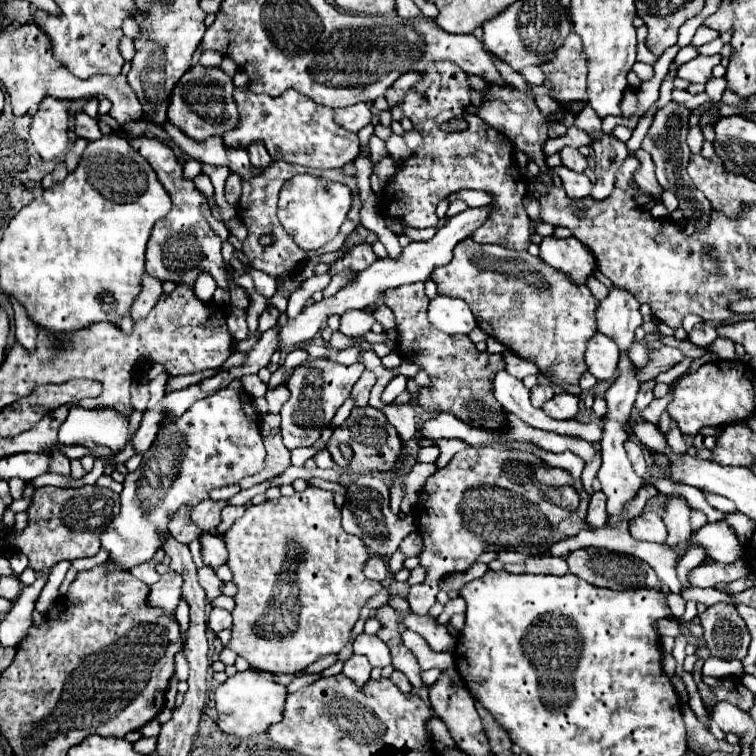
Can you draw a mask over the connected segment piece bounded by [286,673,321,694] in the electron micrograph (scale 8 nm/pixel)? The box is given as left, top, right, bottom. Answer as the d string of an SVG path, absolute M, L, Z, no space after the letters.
M304 673L304 674L295 676L291 684L289 684L289 686L286 687L287 693L288 694L293 693L296 690L299 690L300 688L307 686L308 684L312 684L312 682L315 682L316 680L319 680L320 678L321 678L321 673L318 673L318 674Z

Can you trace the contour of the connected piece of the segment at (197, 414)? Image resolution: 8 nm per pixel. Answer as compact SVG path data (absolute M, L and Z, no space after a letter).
M238 378L236 382L230 382L224 390L218 390L216 394L210 394L208 398L200 398L200 402L196 402L190 410L186 410L184 416L180 418L172 418L172 414L164 416L164 422L160 422L160 430L152 446L142 458L142 464L138 466L136 472L126 474L124 490L120 494L120 514L100 534L102 548L108 550L108 560L106 560L108 572L116 568L130 570L134 566L140 566L142 562L152 560L156 552L162 550L168 538L170 516L176 514L182 506L196 506L202 500L210 498L210 490L238 484L242 478L254 476L260 470L264 470L266 450L262 444L258 420L260 418L254 408L254 400L252 396L246 394Z

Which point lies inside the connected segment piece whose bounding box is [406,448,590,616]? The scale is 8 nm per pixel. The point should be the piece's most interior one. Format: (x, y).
(486, 499)

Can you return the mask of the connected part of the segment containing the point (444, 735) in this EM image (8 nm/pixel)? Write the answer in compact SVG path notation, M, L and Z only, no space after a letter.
M438 717L432 718L427 724L428 734L432 740L444 743L446 746L454 746L455 742L452 740L446 725Z

